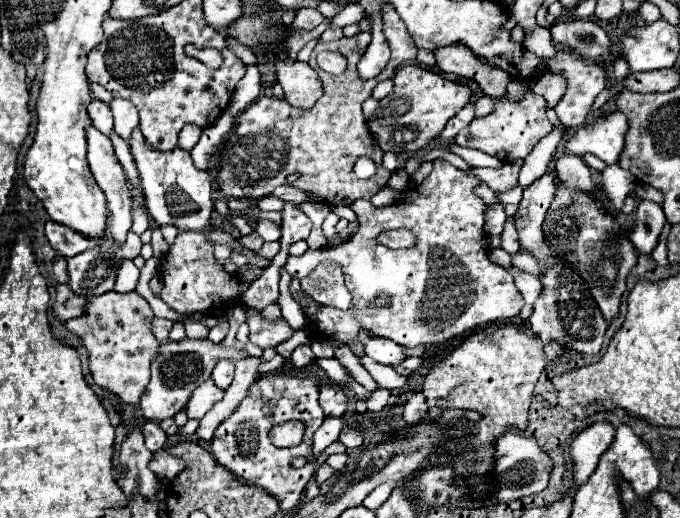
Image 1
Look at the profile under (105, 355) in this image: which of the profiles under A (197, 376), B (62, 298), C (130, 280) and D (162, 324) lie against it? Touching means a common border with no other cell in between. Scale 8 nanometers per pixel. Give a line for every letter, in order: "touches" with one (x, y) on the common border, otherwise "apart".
A: touches (148, 381)
B: touches (77, 315)
C: touches (123, 293)
D: touches (153, 331)

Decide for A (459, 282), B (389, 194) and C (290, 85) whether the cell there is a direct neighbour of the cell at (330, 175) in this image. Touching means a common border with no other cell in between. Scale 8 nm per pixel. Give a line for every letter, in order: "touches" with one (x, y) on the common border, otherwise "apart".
A: touches (359, 199)
B: touches (377, 192)
C: touches (305, 108)

